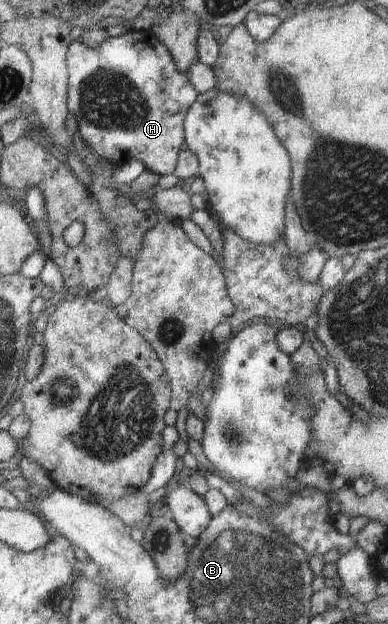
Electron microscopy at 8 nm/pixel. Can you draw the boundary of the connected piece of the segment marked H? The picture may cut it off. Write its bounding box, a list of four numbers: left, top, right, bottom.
[68,29,200,176]

